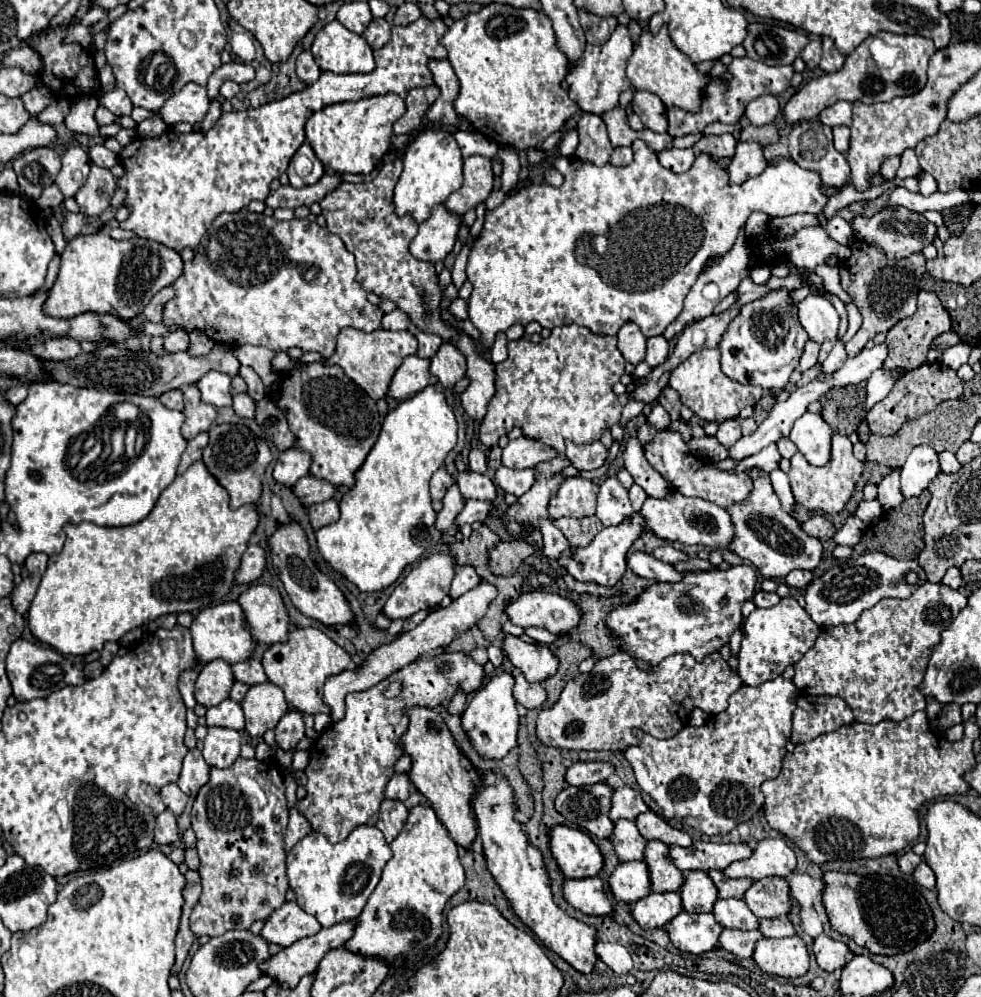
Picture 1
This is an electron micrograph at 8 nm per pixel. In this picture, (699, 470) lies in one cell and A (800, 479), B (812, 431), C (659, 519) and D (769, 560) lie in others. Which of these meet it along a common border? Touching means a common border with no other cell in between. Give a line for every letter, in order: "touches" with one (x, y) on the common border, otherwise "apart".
A: apart
B: apart
C: touches (699, 497)
D: touches (749, 491)

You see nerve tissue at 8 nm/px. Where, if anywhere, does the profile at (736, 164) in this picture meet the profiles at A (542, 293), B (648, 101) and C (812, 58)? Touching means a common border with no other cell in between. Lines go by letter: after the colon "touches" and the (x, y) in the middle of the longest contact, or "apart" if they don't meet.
A: touches (746, 178)
B: apart
C: apart

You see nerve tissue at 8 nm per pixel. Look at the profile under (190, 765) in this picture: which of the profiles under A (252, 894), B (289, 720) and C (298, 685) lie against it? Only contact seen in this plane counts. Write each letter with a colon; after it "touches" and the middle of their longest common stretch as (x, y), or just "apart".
A: touches (206, 782)
B: apart
C: apart

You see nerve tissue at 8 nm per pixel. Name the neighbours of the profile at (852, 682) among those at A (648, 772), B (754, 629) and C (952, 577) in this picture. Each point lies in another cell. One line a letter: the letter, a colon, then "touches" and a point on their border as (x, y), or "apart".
A: touches (795, 686)
B: touches (811, 647)
C: touches (950, 587)

